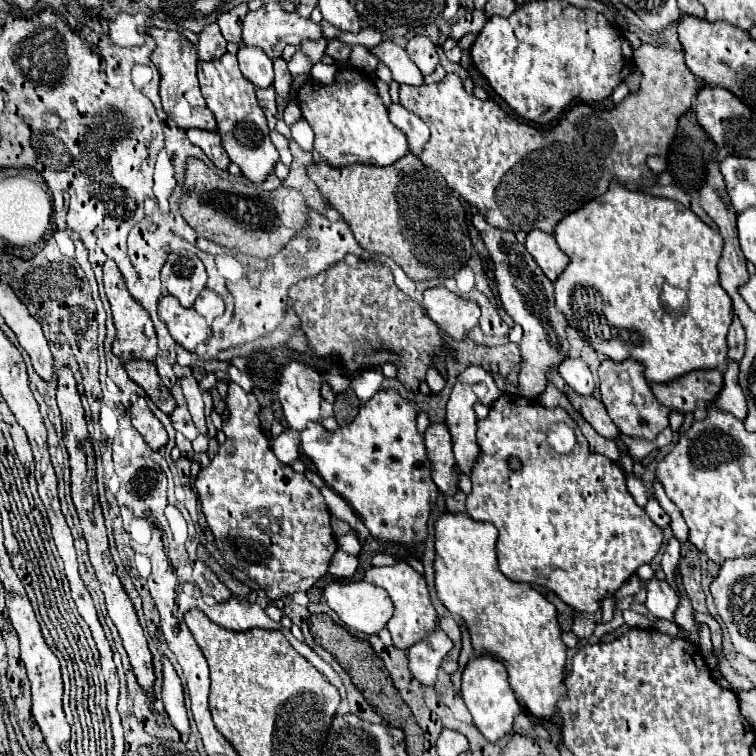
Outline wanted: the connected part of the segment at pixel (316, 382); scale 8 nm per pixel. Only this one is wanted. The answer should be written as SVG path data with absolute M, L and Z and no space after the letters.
M290 363L280 377L278 399L288 425L302 431L308 421L320 419L320 375L302 363Z

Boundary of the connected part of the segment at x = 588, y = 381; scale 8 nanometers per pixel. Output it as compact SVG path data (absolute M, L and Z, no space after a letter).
M566 359L558 373L566 379L566 383L580 395L592 395L594 391L594 377L588 369L588 365L582 359Z

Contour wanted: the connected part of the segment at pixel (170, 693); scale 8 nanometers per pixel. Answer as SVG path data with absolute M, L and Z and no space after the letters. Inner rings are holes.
M164 657L164 685L162 685L162 699L166 713L172 721L172 725L180 733L190 733L188 717L186 717L186 707L184 707L184 695L182 695L182 683L180 677L176 675L172 663Z

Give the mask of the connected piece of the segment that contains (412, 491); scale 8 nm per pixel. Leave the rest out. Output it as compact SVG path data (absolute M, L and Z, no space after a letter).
M394 389L378 391L368 403L360 405L358 417L350 425L330 433L322 427L322 423L308 423L308 427L300 433L300 441L306 457L316 465L318 475L330 489L348 501L354 513L370 529L372 537L396 543L422 543L426 539L426 521L436 503L438 487L430 477L430 461L426 459L424 437L416 431L414 403L402 399Z

